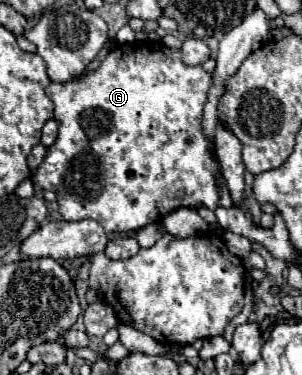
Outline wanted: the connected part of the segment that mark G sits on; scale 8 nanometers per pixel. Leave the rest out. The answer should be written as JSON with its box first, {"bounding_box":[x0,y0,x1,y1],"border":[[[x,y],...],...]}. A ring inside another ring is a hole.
{"bounding_box":[35,40,221,232],"border":[[[137,40],[133,44],[121,44],[117,48],[113,48],[107,58],[101,62],[101,66],[85,76],[85,78],[75,78],[67,84],[49,84],[45,88],[45,94],[53,100],[55,104],[55,120],[59,124],[59,136],[53,142],[53,146],[49,146],[45,160],[39,164],[37,174],[35,174],[35,182],[41,188],[49,188],[57,194],[57,204],[59,204],[59,214],[67,220],[67,222],[79,222],[85,218],[97,220],[105,232],[133,232],[133,230],[141,230],[147,224],[153,222],[161,222],[167,214],[179,210],[179,208],[209,208],[209,210],[217,210],[219,206],[219,186],[217,186],[217,174],[221,172],[217,158],[211,154],[213,150],[213,140],[205,136],[203,132],[203,110],[207,104],[207,94],[209,88],[213,86],[213,76],[209,72],[205,72],[201,66],[187,66],[181,60],[181,52],[179,50],[171,50],[167,48],[163,42],[155,42],[155,40]]]}

